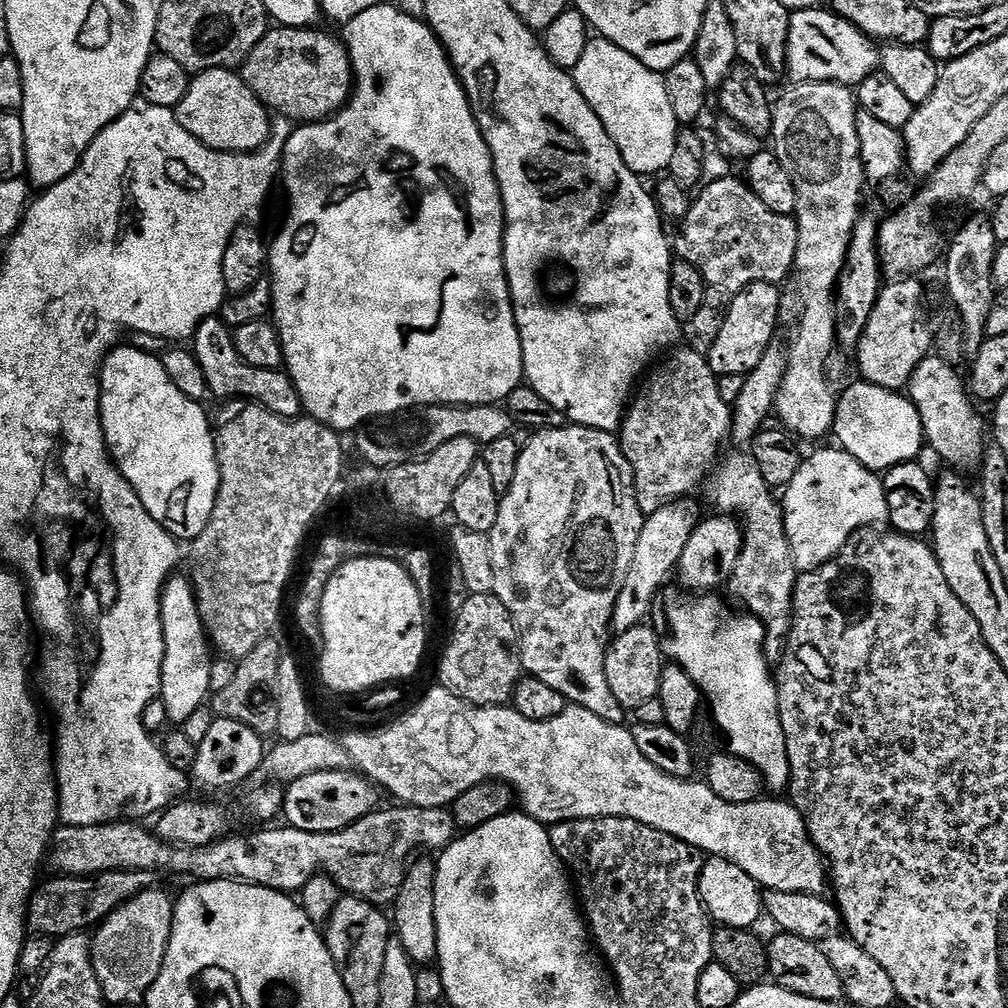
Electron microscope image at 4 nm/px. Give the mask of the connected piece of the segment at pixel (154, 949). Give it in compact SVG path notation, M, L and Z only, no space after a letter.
M159 887L147 888L142 894L130 898L121 908L100 921L98 927L91 933L92 969L94 974L98 974L102 994L109 1005L128 1004L131 1000L139 1001L144 993L150 990L150 986L162 970L162 962L166 958L166 950L172 937L174 900L160 891Z

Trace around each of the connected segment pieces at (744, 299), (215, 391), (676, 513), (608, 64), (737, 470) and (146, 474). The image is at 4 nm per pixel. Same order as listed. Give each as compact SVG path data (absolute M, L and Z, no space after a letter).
M758 282L746 286L731 297L722 330L706 353L710 370L714 370L717 378L726 374L747 377L748 373L756 369L758 362L762 362L762 354L766 354L766 350L773 347L776 323L780 320L780 291L775 284Z
M208 316L190 341L190 350L198 358L202 374L206 374L209 393L224 400L236 400L241 396L244 402L270 410L282 418L297 419L304 412L304 403L287 371L258 370L258 366L247 364L234 346L232 333L233 329L226 327L216 316Z
M688 498L676 500L672 504L662 506L645 519L642 534L638 534L638 546L634 546L634 558L630 561L626 582L622 582L618 602L614 602L614 614L610 625L613 633L619 634L637 628L653 615L652 603L655 602L656 595L657 600L661 595L660 587L667 582L671 572L673 575L679 569L682 550L686 550L690 534L694 534L696 525L702 519L702 513L691 504L692 502Z
M603 38L589 39L586 50L582 50L582 59L578 61L576 68L571 69L570 75L578 86L582 98L586 98L594 114L598 114L606 134L614 138L614 146L618 146L626 166L630 166L630 170L641 178L649 178L648 176L654 175L655 172L663 173L674 154L674 142L678 131L674 109L670 107L670 94L666 94L663 75L650 70L642 62L638 62L638 58Z
M736 452L724 460L724 465L712 476L708 496L717 513L735 514L742 518L744 545L740 565L728 579L727 591L732 591L747 611L764 624L764 650L769 661L779 661L788 632L792 629L792 595L796 592L796 563L786 538L784 509L777 493L762 478L758 462L750 454Z
M131 346L113 348L104 360L99 378L100 421L112 463L124 475L126 482L130 482L154 522L163 526L177 541L196 540L198 534L206 530L210 514L214 514L214 502L220 489L216 438L214 428L208 425L205 405L201 401L186 398L186 394L182 394L182 390L170 382L170 374L166 374L160 356L152 356Z

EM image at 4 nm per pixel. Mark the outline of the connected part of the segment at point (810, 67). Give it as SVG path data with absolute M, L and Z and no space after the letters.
M827 7L802 8L789 15L786 76L793 85L830 82L859 86L880 68L880 54L877 41Z

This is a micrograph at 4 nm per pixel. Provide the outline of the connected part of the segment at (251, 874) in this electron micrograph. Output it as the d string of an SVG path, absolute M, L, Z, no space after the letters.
M395 806L396 808L384 808L364 816L358 822L354 822L350 826L346 826L337 832L307 832L306 830L298 830L291 826L283 826L284 828L272 828L276 826L264 826L261 832L252 832L249 836L235 836L229 835L223 840L216 840L213 844L207 844L201 848L185 848L178 844L165 844L155 831L143 828L140 824L120 824L121 822L109 822L106 824L95 824L94 826L60 826L52 833L52 843L48 849L46 857L47 863L52 863L52 872L62 876L97 876L103 872L113 872L114 870L146 870L147 872L174 872L178 876L192 876L193 881L199 882L201 880L239 880L245 884L257 884L263 888L269 888L275 892L283 892L285 894L296 894L302 886L306 886L306 882L310 882L310 878L318 875L329 876L334 878L334 882L340 887L341 893L357 896L366 902L376 905L378 908L387 909L389 906L395 904L398 898L398 890L402 890L402 878L406 878L406 870L408 869L410 861L413 859L415 848L436 848L435 850L443 850L452 843L454 837L457 835L458 829L455 820L452 819L451 811L448 808L413 808L411 806Z

